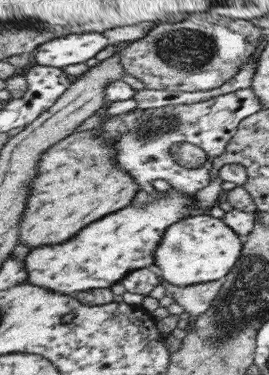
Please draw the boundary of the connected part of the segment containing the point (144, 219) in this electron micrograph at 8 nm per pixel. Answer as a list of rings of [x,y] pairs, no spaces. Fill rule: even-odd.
[[[175,188],[173,190],[161,193],[161,199],[150,204],[134,203],[112,215],[106,215],[105,218],[100,218],[97,222],[84,227],[76,237],[68,239],[66,243],[58,243],[56,247],[40,247],[38,251],[32,251],[24,260],[29,275],[28,283],[62,293],[62,295],[75,295],[81,291],[111,288],[121,282],[130,272],[154,265],[154,255],[164,234],[170,226],[186,217],[190,208],[194,208],[191,196],[181,195]]]

